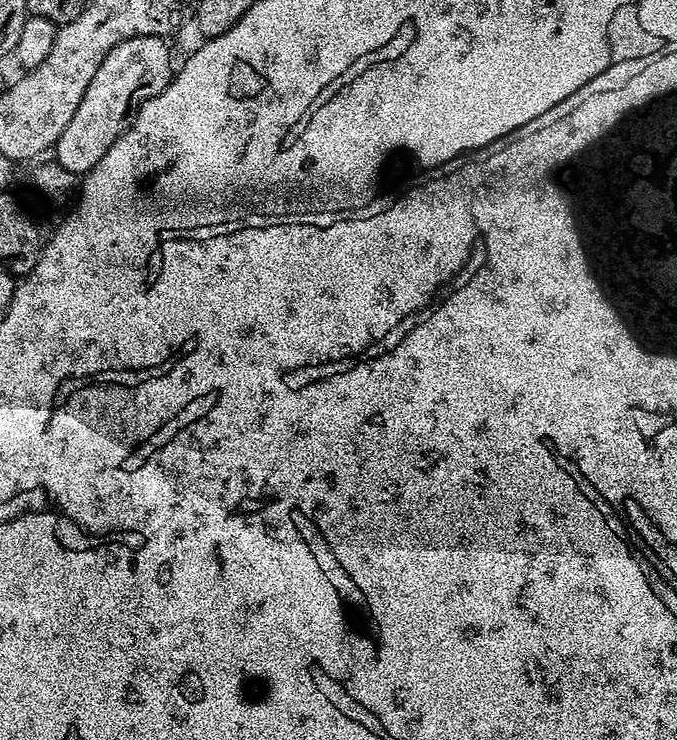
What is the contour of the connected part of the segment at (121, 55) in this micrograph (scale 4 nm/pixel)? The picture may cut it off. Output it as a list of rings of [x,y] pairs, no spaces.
[[[135,36],[118,42],[102,66],[90,78],[90,86],[70,124],[54,147],[55,161],[75,176],[83,176],[101,161],[110,146],[132,124],[137,110],[152,97],[156,97],[169,84],[174,75],[172,56],[163,39],[158,36]]]

